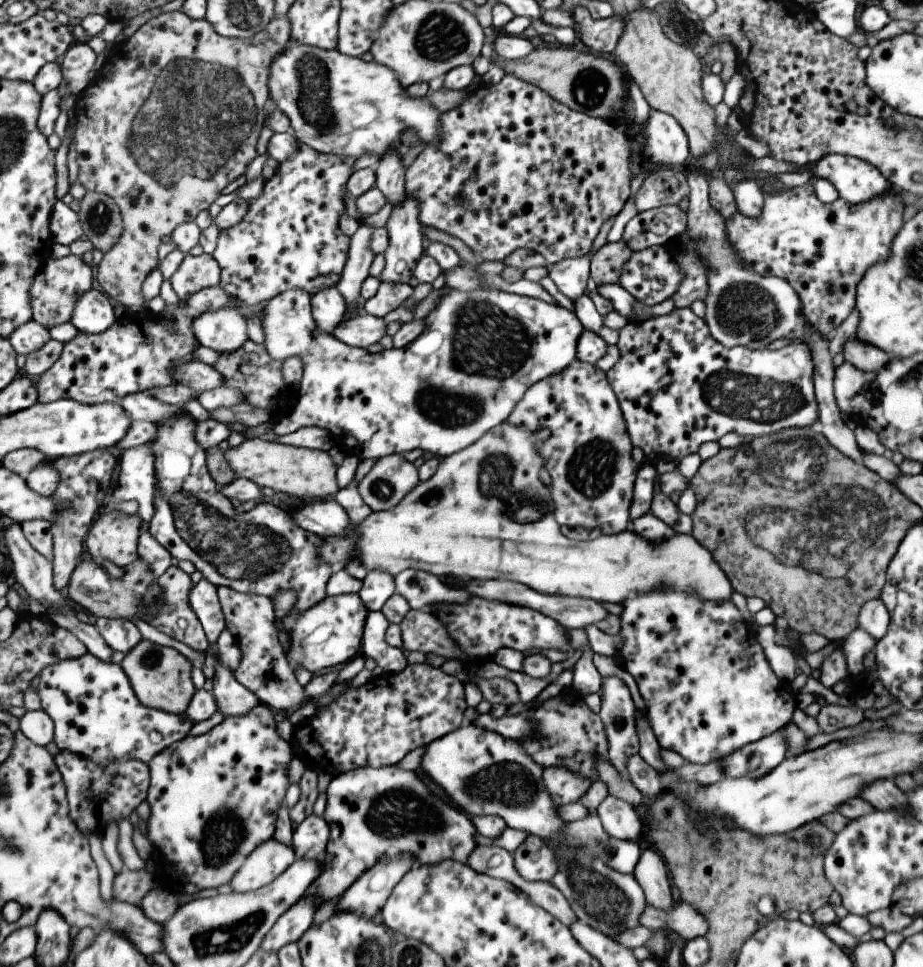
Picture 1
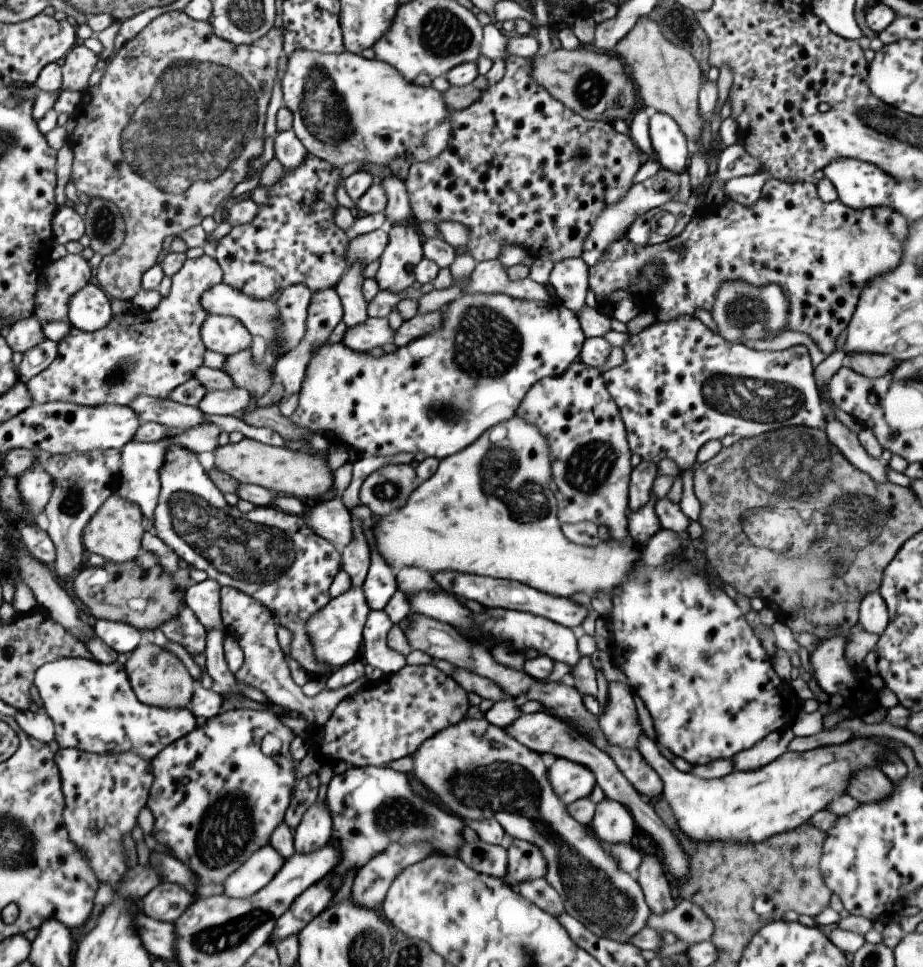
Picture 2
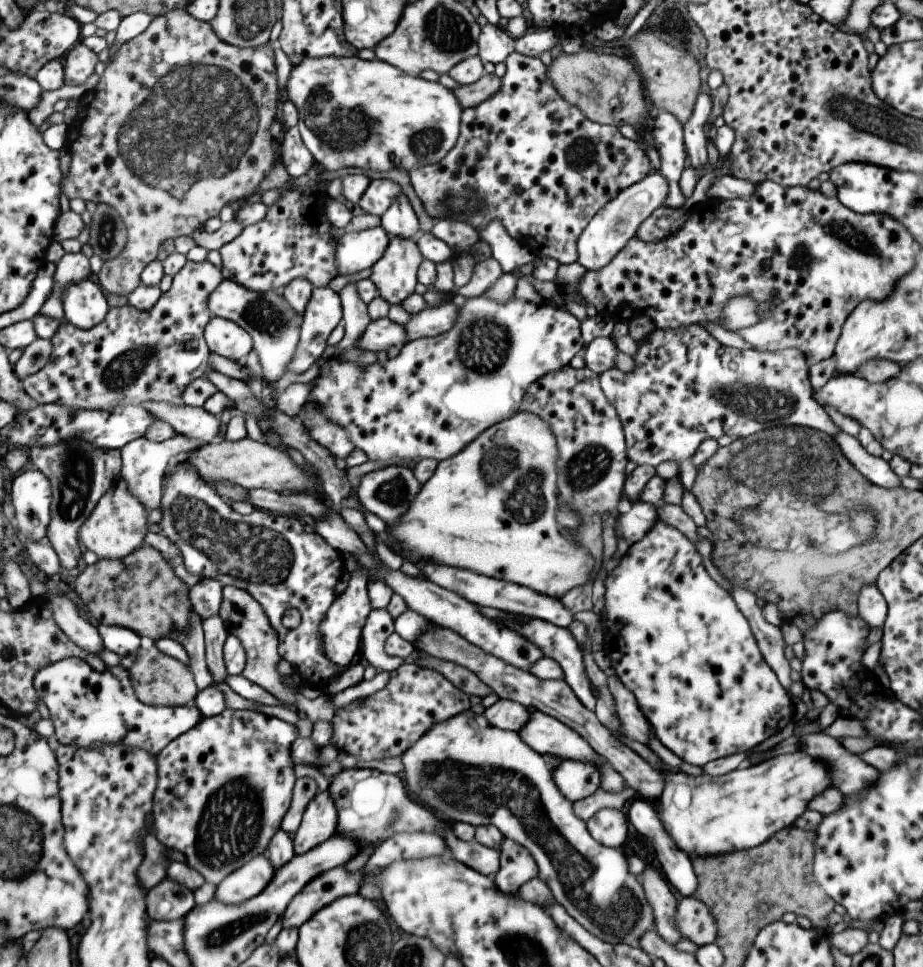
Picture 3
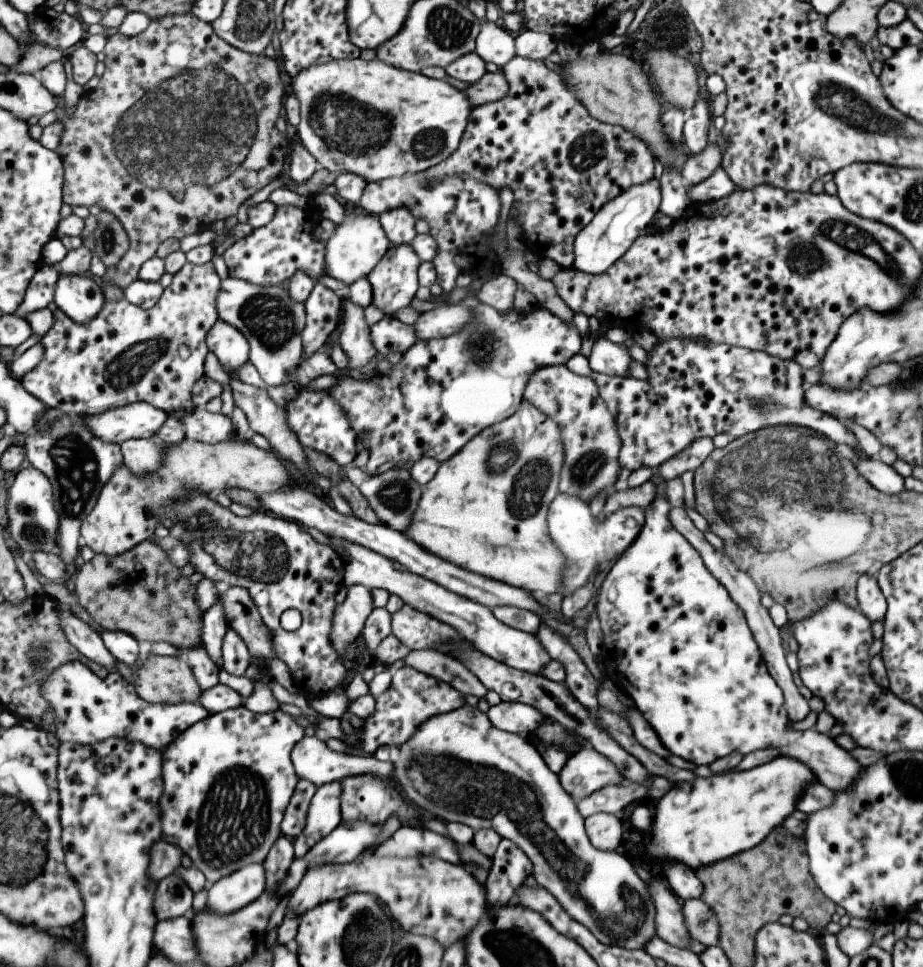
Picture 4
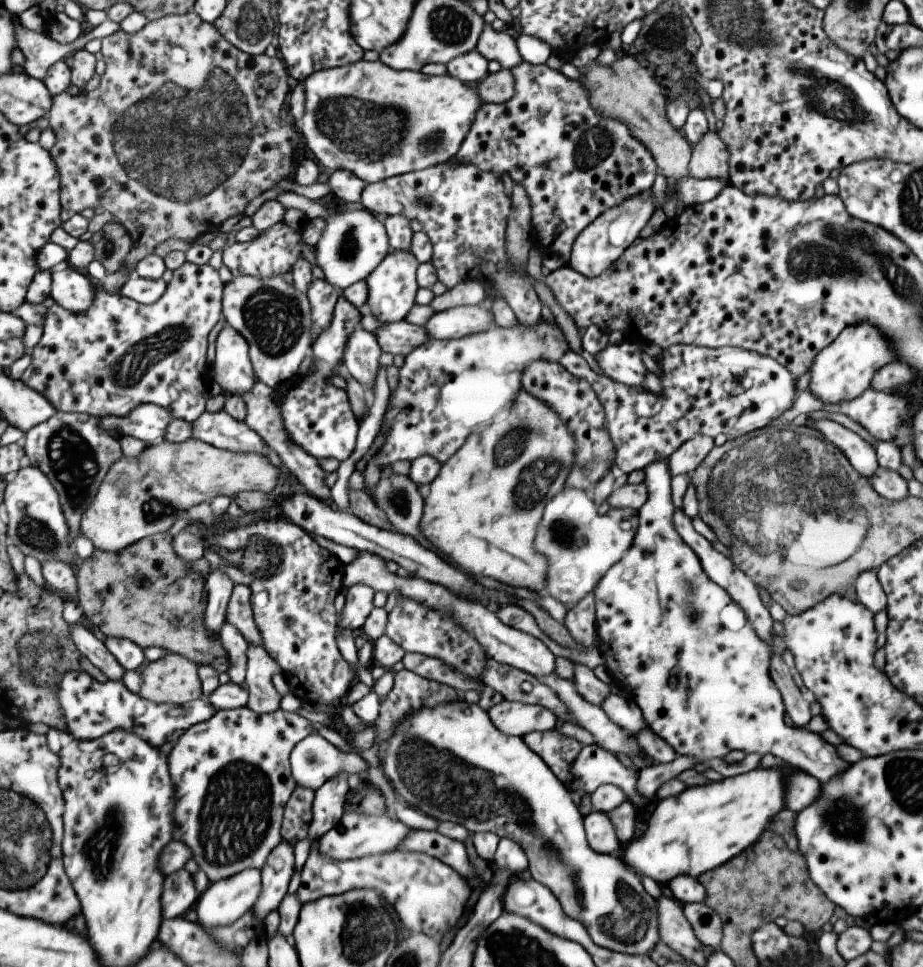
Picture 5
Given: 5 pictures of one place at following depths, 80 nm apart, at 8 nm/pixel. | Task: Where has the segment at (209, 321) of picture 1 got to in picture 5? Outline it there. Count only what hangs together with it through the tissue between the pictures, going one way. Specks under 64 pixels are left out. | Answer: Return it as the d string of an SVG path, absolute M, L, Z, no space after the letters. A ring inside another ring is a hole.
M224 325L216 334L213 342L213 354L215 356L213 356L214 363L212 369L215 372L215 376L211 380L214 380L220 386L221 392L228 390L230 394L241 396L253 386L255 381L253 380L254 373L248 357L248 344L229 325Z

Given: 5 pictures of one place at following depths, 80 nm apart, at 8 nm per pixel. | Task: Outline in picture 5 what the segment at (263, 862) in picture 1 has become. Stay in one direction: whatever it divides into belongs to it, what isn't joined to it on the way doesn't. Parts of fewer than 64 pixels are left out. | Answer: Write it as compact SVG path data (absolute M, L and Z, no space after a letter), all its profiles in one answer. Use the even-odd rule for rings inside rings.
M246 868L233 876L210 883L198 896L195 908L197 924L203 927L224 927L252 908L261 892L260 869Z

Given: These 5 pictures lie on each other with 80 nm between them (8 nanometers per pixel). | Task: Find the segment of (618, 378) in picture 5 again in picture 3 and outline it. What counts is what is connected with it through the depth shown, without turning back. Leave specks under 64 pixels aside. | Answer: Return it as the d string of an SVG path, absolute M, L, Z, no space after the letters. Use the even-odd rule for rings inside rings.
M594 336L583 349L582 361L584 365L596 375L600 375L607 369L614 368L614 358L617 352L611 337Z

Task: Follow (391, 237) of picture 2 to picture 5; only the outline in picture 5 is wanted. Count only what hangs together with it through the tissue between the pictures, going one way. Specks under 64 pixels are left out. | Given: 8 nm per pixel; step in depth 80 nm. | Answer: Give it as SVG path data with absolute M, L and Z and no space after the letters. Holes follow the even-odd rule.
M391 250L369 273L369 276L364 278L367 300L363 311L371 313L378 320L378 326L400 321L413 304L415 304L414 296L418 289L416 283L417 265L417 260L415 260L415 257L409 250Z

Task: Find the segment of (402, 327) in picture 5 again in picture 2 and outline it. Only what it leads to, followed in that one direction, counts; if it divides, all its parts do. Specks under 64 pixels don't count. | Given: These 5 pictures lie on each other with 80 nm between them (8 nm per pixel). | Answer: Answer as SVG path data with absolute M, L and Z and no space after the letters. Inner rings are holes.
M369 317L346 328L340 341L351 350L368 353L374 346L383 346L394 335L386 317Z

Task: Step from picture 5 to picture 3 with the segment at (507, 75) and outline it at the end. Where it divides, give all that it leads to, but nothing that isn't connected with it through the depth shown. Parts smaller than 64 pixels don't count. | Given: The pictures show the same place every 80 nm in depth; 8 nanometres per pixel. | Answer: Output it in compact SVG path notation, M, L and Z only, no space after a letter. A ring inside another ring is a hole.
M483 73L470 85L458 85L451 90L454 97L458 100L459 106L463 109L477 106L480 102L491 98L500 85L500 78L496 78L491 73Z

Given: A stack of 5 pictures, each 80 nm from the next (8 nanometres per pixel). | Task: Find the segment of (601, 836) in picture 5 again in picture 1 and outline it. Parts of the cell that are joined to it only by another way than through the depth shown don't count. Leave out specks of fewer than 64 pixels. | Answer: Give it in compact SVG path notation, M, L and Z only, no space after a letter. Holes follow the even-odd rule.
M608 795L599 802L595 814L609 838L637 841L640 837L641 819L627 802Z

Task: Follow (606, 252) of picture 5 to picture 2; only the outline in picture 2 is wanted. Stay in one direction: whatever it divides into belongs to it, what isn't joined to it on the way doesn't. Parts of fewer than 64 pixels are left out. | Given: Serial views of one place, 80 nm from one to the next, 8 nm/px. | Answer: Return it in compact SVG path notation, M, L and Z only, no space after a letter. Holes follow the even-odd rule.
M659 166L657 172L651 177L646 178L640 183L631 185L622 199L619 199L614 205L603 209L598 218L589 226L589 232L587 232L588 235L583 241L582 253L579 256L581 260L587 266L591 266L595 261L598 261L605 247L609 243L616 241L619 236L623 237L625 230L627 230L627 227L635 218L642 215L645 211L651 210L653 207L658 207L667 201L675 200L679 183L680 180L677 173Z

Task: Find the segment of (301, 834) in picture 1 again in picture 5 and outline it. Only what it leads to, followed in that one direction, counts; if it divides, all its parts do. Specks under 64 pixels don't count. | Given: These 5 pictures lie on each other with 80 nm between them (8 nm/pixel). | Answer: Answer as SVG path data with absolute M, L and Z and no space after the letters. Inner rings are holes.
M347 773L326 780L317 790L314 790L314 799L310 810L312 818L309 821L307 834L304 839L293 842L294 872L287 884L285 895L293 895L299 887L299 871L310 851L312 841L323 836L329 829L337 826L339 819L344 815L346 792L350 790L352 778Z

